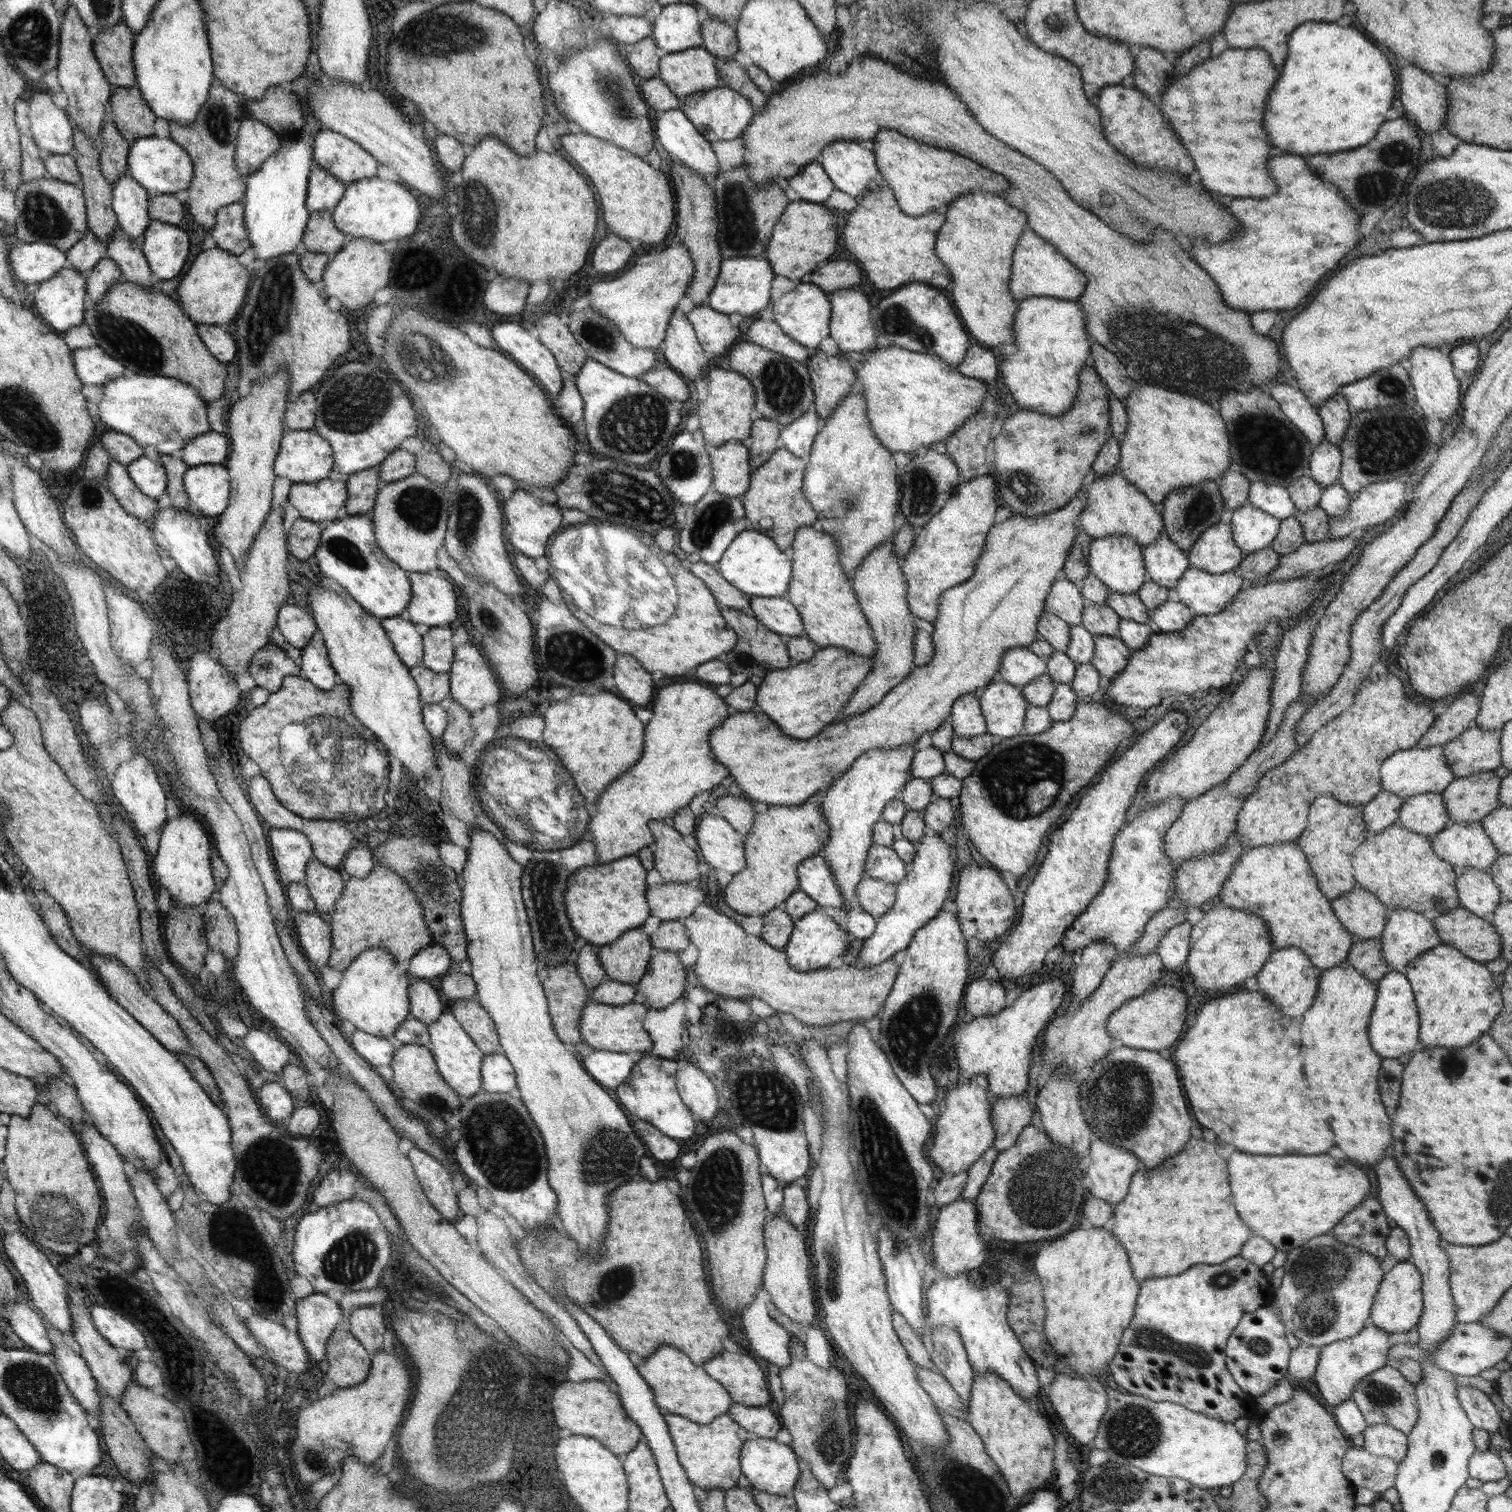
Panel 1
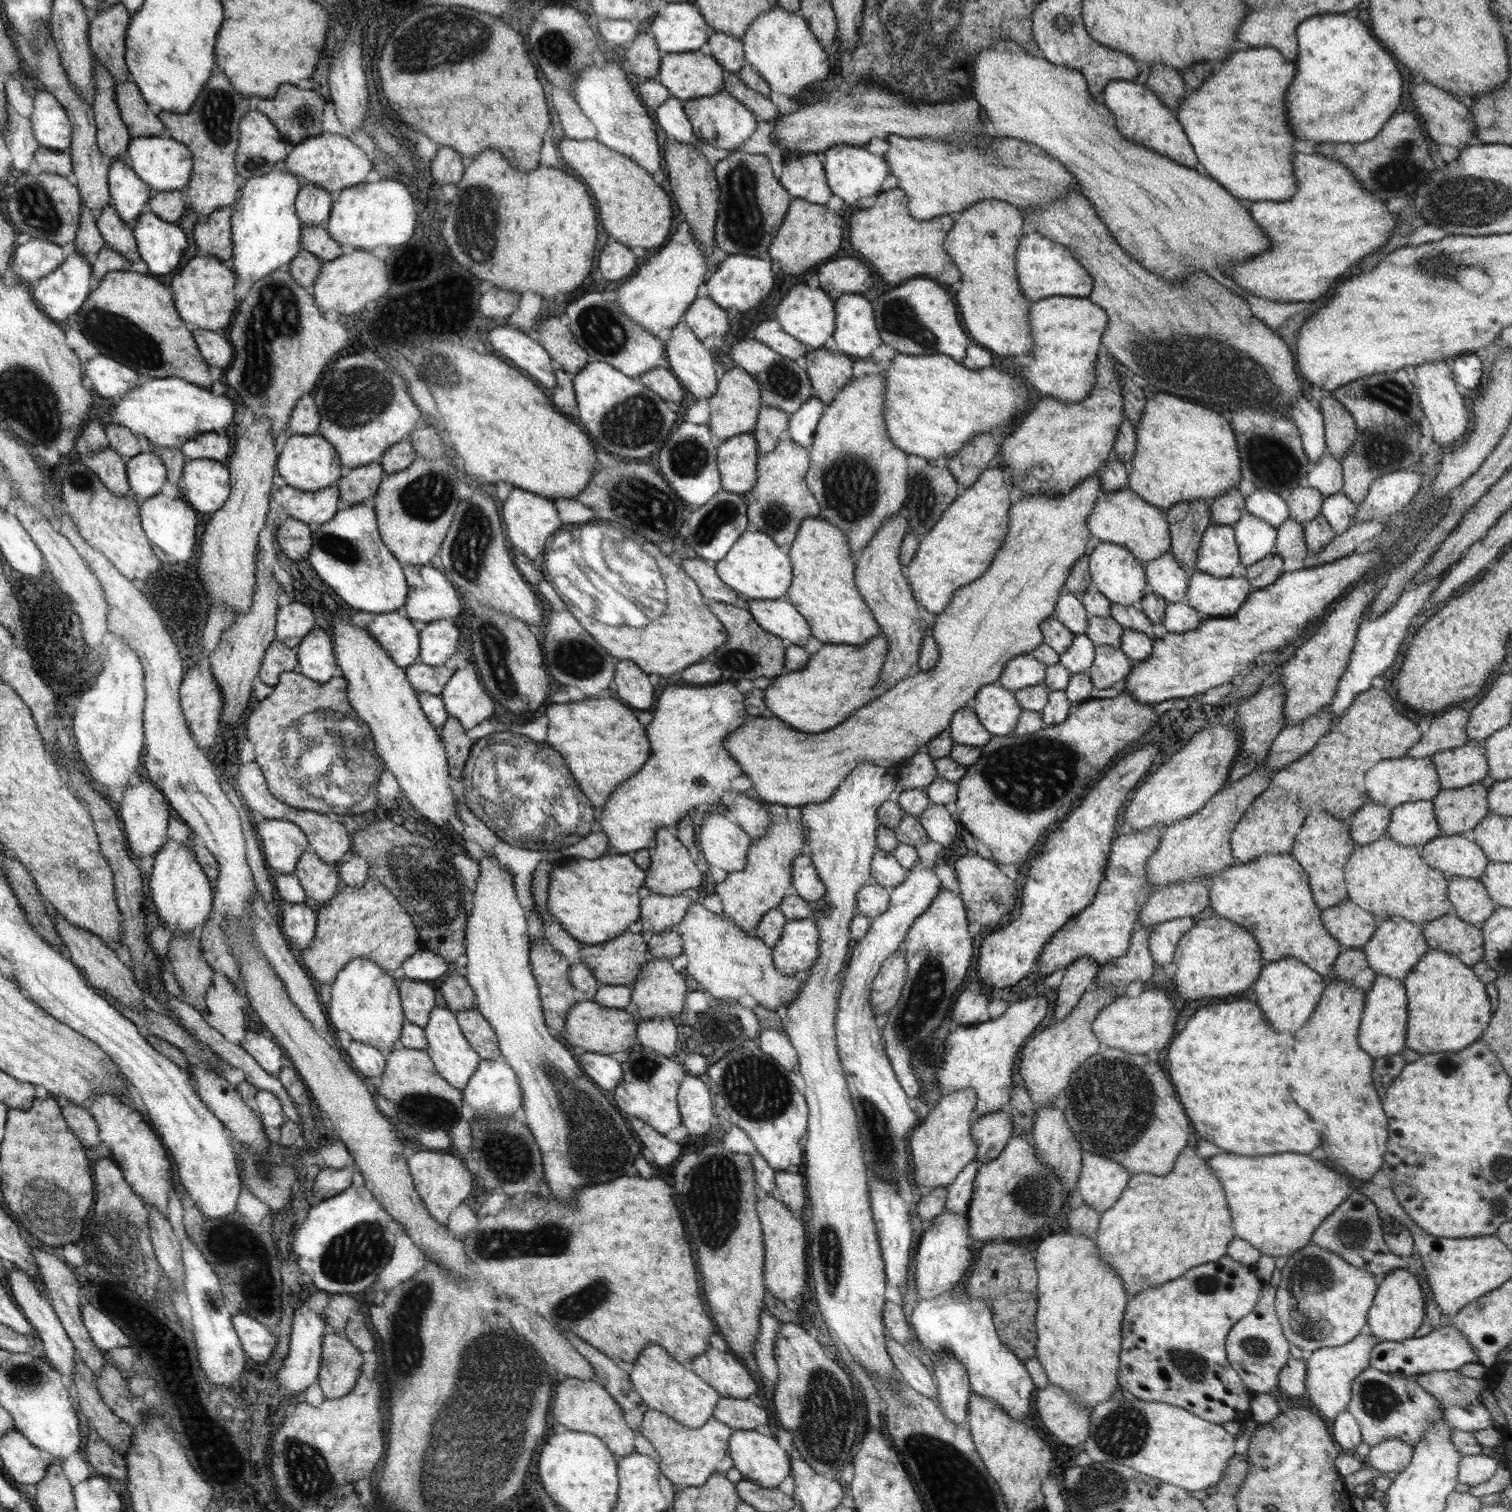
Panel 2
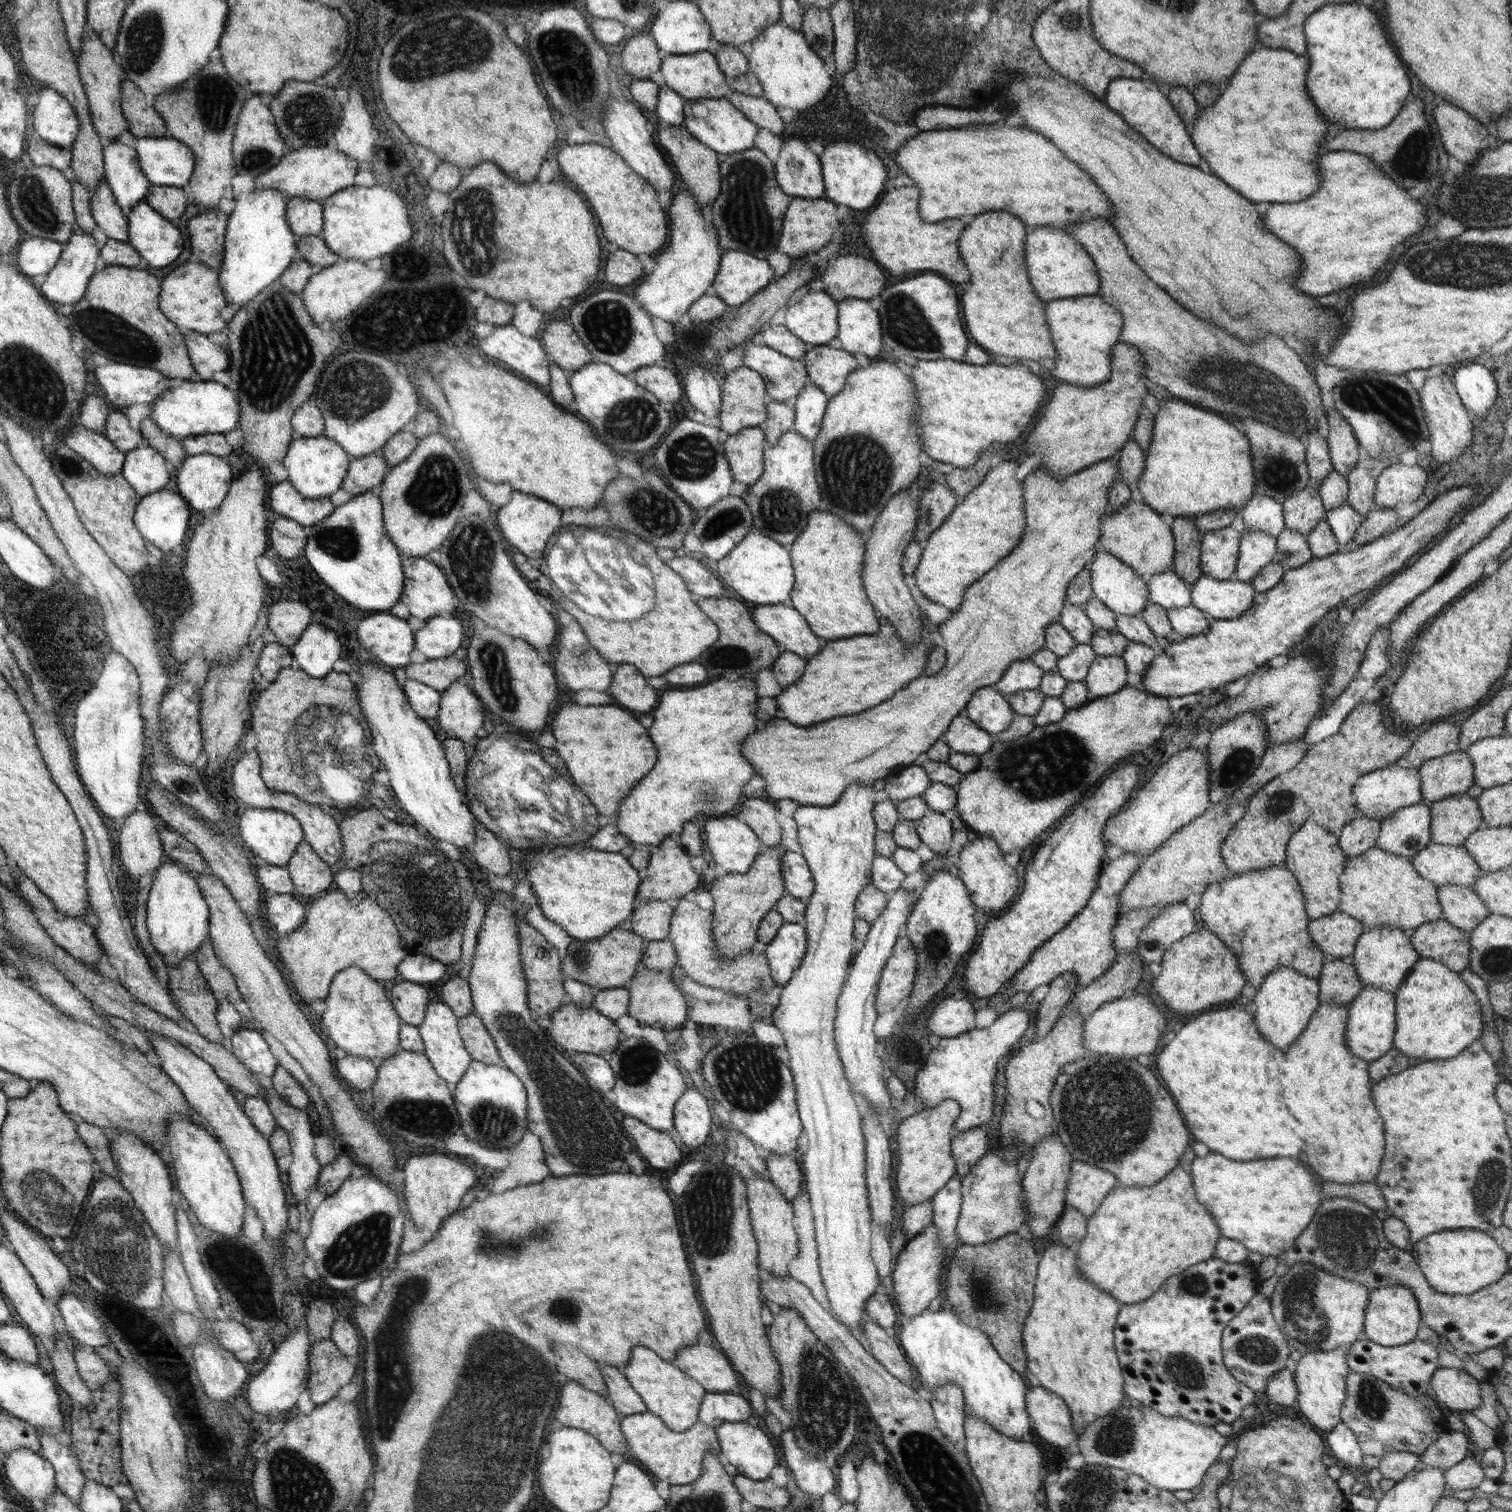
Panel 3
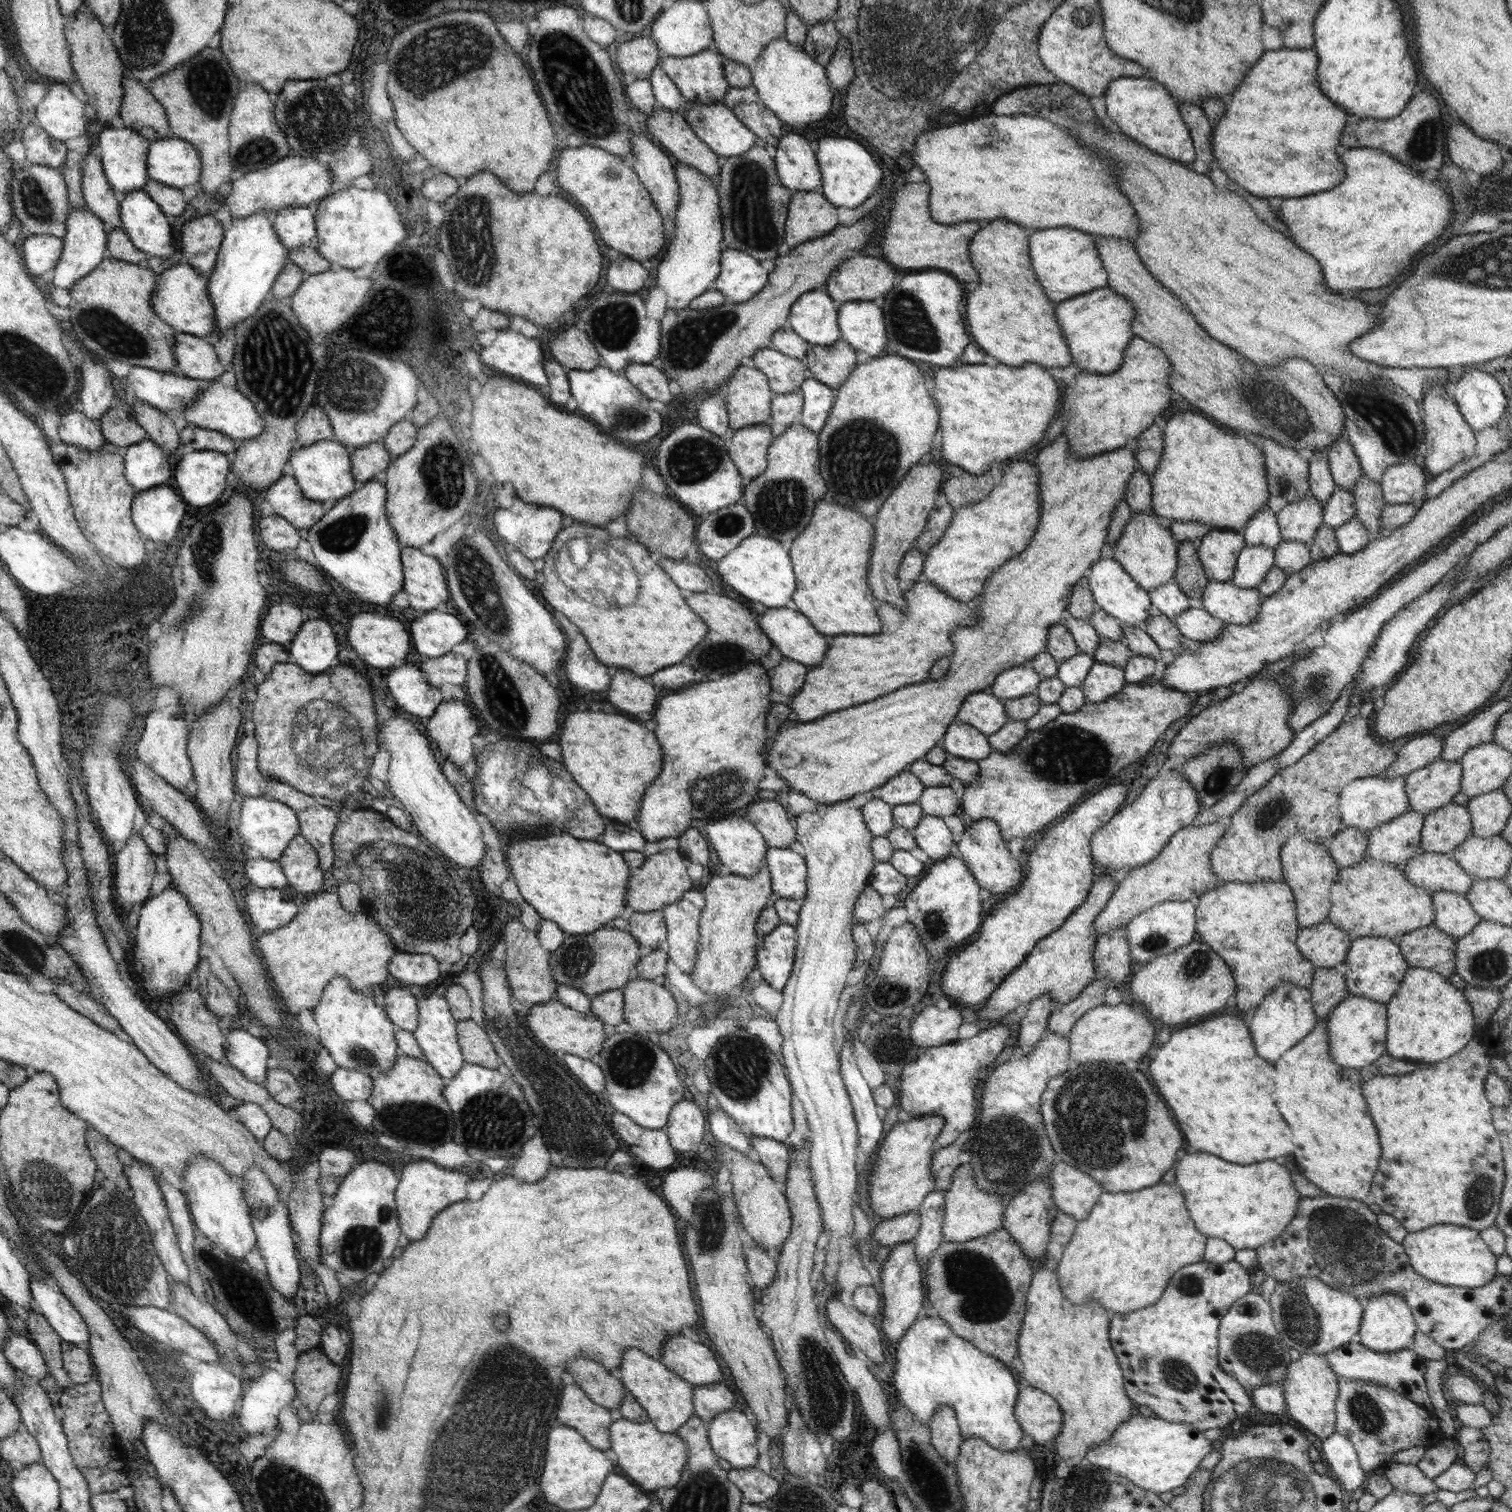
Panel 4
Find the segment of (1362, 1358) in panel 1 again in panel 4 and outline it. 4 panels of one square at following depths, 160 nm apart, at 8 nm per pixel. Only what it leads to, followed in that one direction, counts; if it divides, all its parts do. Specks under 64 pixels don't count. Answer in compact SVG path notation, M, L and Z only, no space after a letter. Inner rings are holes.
M1301 1354L1287 1368L1283 1385L1286 1412L1298 1423L1298 1427L1310 1431L1321 1441L1336 1433L1335 1403L1339 1393L1339 1379L1327 1360L1319 1354Z

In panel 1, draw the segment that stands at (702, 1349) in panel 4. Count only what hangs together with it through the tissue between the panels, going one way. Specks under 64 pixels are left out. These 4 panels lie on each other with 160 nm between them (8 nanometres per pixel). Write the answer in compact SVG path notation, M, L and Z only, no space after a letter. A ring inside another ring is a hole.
M720 1353L703 1366L712 1378L718 1379L730 1391L735 1404L766 1407L772 1400L762 1366L746 1354Z

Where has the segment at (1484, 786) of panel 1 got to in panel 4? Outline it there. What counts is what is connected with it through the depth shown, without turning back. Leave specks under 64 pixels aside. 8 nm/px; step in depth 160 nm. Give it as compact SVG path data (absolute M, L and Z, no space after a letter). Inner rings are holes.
M1451 802L1429 812L1421 828L1421 847L1434 854L1451 853L1472 835L1471 816L1466 806Z

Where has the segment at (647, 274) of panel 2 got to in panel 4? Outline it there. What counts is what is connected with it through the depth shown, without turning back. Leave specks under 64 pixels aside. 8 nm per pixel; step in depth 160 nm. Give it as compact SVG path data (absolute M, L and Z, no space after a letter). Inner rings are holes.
M680 163L677 170L679 179L679 208L676 213L676 238L670 239L668 252L657 268L657 285L667 294L667 305L670 309L688 308L695 298L715 288L714 280L722 272L722 250L726 242L722 238L722 195L719 193L717 180L708 178L693 166Z

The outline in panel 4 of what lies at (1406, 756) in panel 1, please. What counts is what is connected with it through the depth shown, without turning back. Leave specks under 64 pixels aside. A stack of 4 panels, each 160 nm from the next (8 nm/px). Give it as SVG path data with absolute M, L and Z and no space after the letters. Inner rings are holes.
M1379 775L1358 778L1344 786L1339 794L1339 813L1344 826L1358 827L1360 830L1370 831L1376 826L1404 814L1408 809L1405 776L1385 778Z

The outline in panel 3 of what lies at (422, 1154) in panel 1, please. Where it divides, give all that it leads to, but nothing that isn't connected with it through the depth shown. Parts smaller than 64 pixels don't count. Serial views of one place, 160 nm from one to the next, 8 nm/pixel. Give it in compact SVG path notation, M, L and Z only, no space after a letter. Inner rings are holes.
M434 1151L428 1156L414 1155L406 1160L404 1169L404 1199L407 1204L407 1218L412 1219L413 1225L424 1232L438 1232L449 1217L452 1216L462 1202L472 1184L474 1172L466 1164L452 1160L452 1156ZM436 1152L436 1154L434 1154Z

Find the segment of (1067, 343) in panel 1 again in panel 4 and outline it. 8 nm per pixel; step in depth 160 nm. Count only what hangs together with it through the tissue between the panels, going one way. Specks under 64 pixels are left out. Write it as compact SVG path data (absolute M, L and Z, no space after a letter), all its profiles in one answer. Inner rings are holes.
M1108 286L1075 296L1056 306L1056 316L1066 334L1073 362L1081 371L1109 375L1122 366L1126 347L1135 336L1132 332L1134 312L1133 304Z

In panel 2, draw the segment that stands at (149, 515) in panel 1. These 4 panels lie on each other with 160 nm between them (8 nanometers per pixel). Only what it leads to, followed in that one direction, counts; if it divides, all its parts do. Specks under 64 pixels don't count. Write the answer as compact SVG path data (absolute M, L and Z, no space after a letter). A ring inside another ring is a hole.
M108 446L104 452L80 454L80 460L102 480L104 486L117 495L130 495L126 473L126 459Z

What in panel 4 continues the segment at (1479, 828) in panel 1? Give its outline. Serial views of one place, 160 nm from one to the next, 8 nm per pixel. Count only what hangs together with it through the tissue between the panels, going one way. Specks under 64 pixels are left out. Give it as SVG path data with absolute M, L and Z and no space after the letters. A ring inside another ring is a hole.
M1424 851L1405 863L1404 874L1408 882L1430 893L1446 890L1465 895L1474 882L1455 861L1452 852L1434 854Z

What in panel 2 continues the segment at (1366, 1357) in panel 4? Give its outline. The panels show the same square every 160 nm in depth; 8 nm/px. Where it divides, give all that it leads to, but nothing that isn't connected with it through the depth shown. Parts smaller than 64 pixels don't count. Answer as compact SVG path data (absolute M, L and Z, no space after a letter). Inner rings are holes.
M1442 1324L1422 1337L1412 1337L1400 1342L1378 1342L1370 1351L1369 1366L1392 1376L1414 1378L1418 1373L1453 1371L1464 1364L1479 1364L1480 1359L1468 1344L1467 1338L1453 1326Z

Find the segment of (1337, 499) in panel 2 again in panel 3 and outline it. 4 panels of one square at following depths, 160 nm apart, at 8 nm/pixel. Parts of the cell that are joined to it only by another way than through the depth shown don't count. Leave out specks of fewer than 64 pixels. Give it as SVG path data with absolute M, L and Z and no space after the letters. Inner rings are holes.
M1344 502L1344 505L1326 511L1325 520L1330 525L1341 549L1350 549L1353 547L1356 531L1364 518Z

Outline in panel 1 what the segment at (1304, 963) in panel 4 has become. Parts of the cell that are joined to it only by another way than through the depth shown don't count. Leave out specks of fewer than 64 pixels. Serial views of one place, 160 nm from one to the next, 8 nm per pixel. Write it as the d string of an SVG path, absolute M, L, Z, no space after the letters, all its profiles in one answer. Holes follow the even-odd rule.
M1296 841L1246 847L1234 864L1232 872L1224 881L1219 897L1222 904L1236 910L1246 910L1264 920L1264 925L1270 931L1270 939L1272 939L1272 946L1275 947L1275 950L1296 946L1316 968L1321 970L1344 963L1354 944L1354 935L1340 925L1340 921L1332 910L1331 900L1326 898L1319 889L1317 878L1312 872L1306 855Z

